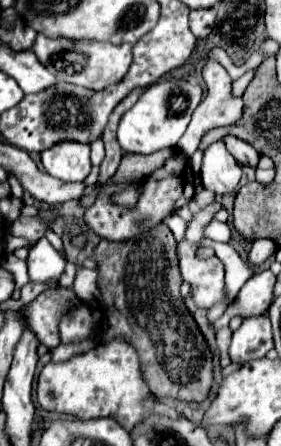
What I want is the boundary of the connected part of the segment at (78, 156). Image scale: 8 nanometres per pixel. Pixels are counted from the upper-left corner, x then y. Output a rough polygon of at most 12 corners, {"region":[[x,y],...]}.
{"region":[[64,140],[40,154],[64,182],[90,174],[90,144]]}

